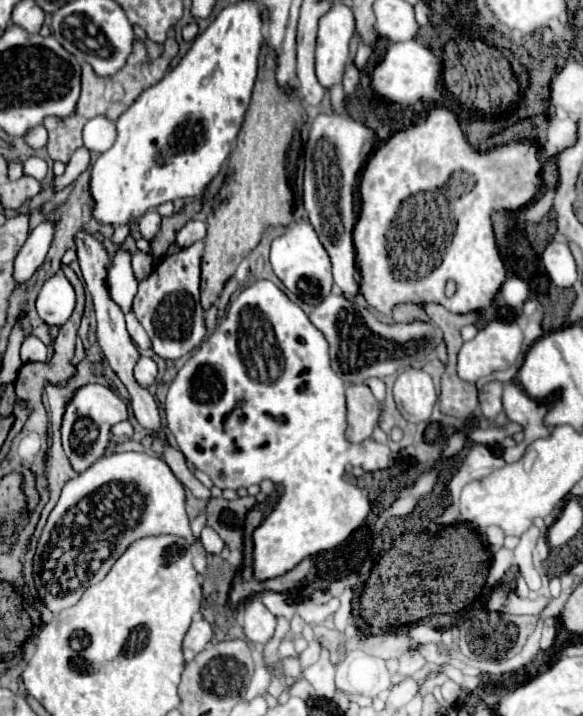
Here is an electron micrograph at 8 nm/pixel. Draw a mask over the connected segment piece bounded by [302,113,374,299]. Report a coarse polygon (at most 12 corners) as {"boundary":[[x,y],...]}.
{"boundary":[[316,115],[304,209],[350,299],[354,183],[374,131]]}

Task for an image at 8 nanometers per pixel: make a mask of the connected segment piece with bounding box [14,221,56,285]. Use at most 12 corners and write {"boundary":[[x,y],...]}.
{"boundary":[[54,221],[28,235],[14,259],[16,285],[24,285],[44,263]]}

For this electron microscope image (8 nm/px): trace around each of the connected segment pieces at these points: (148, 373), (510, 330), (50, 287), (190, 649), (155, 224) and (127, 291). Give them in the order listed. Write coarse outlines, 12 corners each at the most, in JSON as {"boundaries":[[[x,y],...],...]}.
{"boundaries":[[[140,357],[134,379],[146,389],[156,381],[156,363]],[[490,321],[458,355],[458,377],[478,379],[514,365],[516,323]],[[58,271],[36,299],[46,325],[64,325],[74,311],[74,287]],[[196,613],[182,641],[192,661],[212,639],[210,623]],[[156,211],[138,221],[142,237],[154,241],[160,231],[160,217]],[[116,247],[106,275],[110,299],[132,311],[138,279],[132,253]]]}

